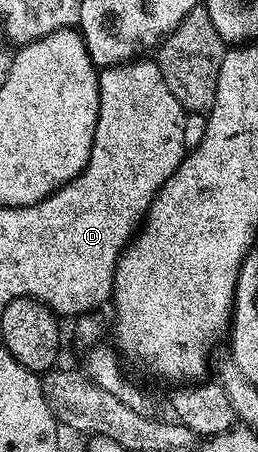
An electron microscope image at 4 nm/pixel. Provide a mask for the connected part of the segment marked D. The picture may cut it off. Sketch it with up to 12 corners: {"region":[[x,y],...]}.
{"region":[[158,60],[100,72],[89,163],[55,201],[55,293],[112,300],[119,254],[201,143]]}

